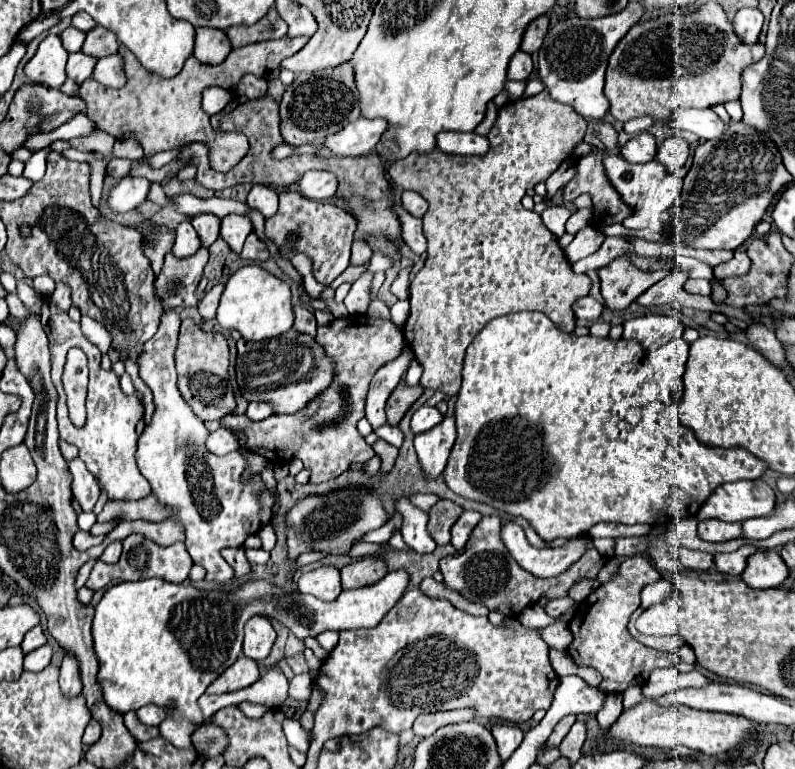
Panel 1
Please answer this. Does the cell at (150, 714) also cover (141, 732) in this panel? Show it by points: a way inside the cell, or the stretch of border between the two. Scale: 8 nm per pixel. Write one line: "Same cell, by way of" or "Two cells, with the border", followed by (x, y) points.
Two cells, with the border (139, 719), (145, 725), (148, 726)

